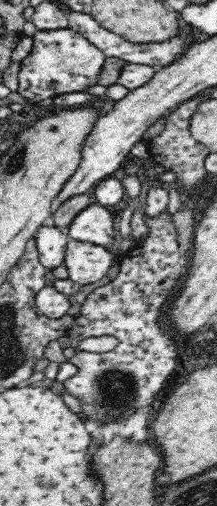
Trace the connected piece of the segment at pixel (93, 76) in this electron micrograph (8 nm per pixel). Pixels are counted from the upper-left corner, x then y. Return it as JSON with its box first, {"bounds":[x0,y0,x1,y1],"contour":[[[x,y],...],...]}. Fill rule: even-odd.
{"bounds":[16,28,106,105],"contour":[[[71,28],[37,31],[33,36],[31,54],[21,62],[16,91],[28,105],[37,105],[61,94],[85,92],[93,86],[99,86],[99,76],[104,70],[106,59],[100,48],[93,46],[93,43]]]}

